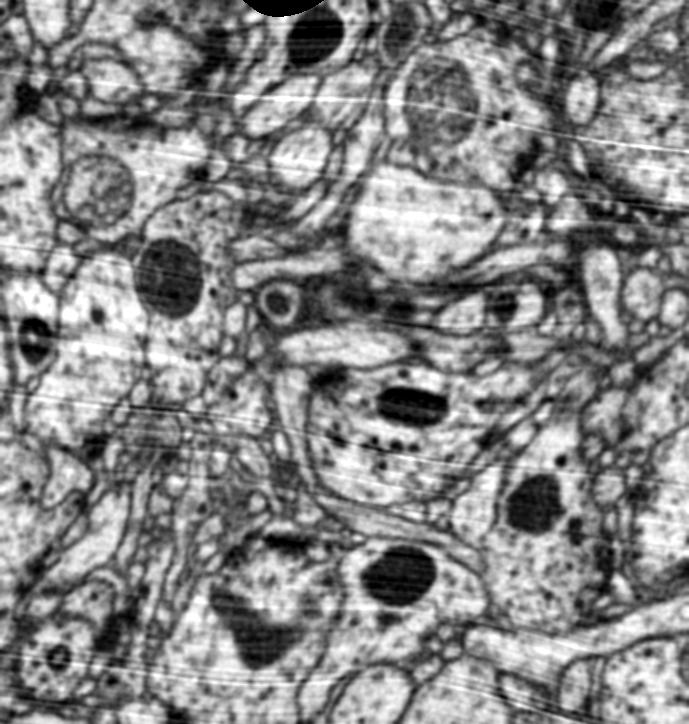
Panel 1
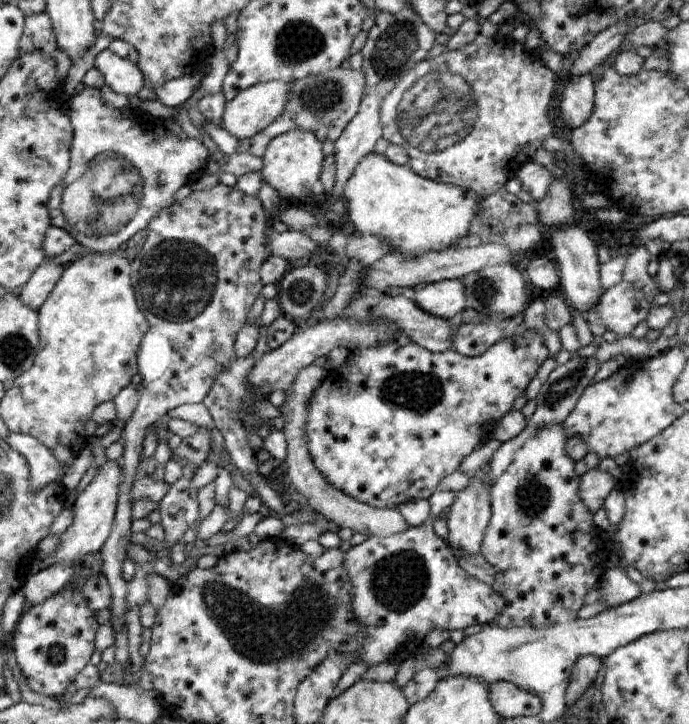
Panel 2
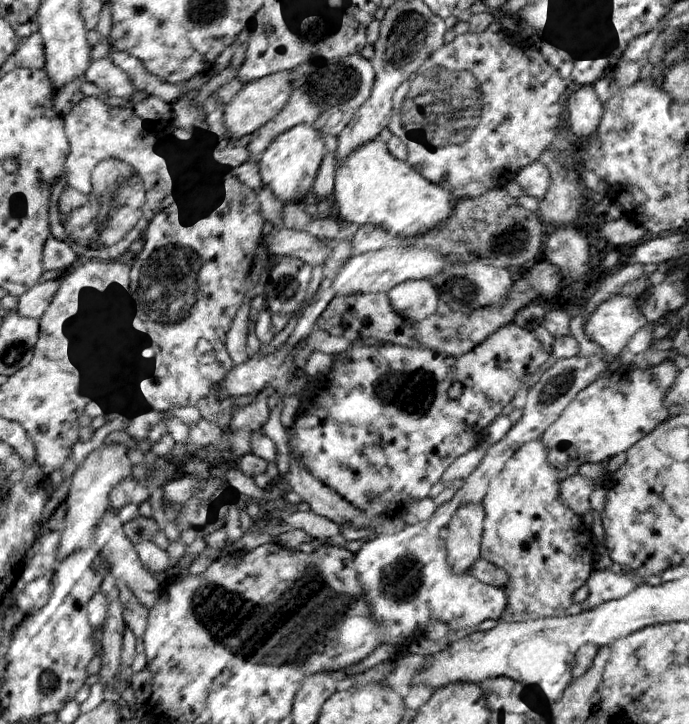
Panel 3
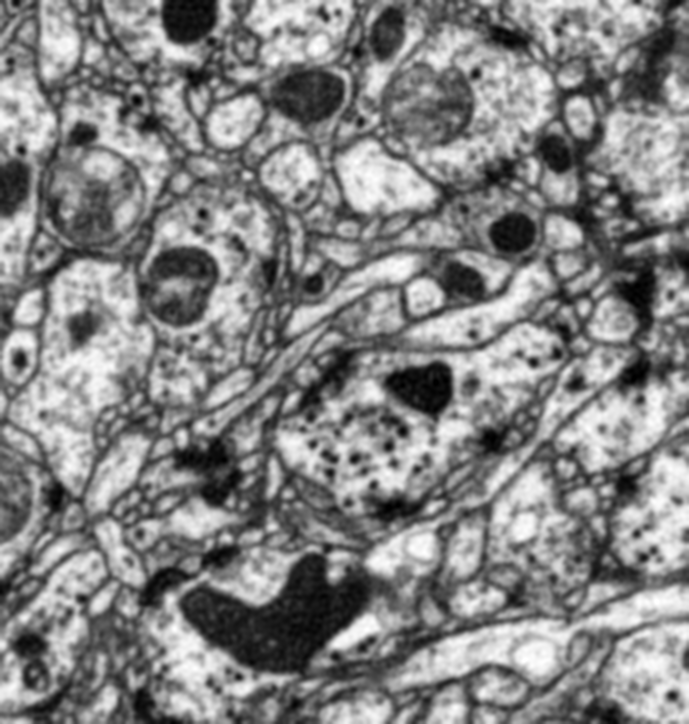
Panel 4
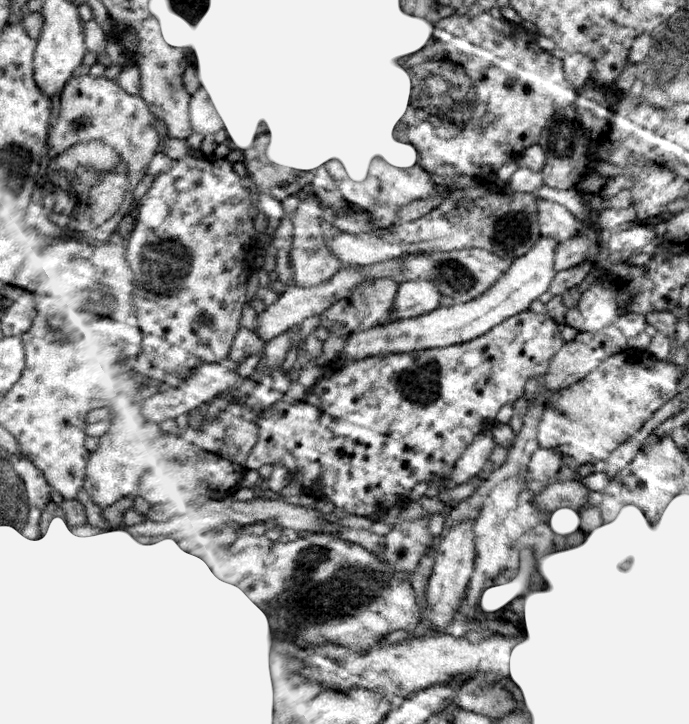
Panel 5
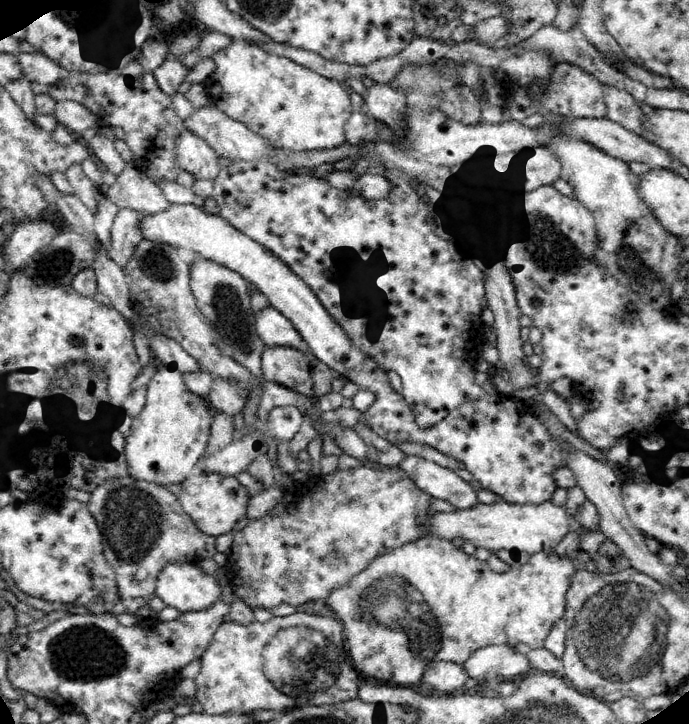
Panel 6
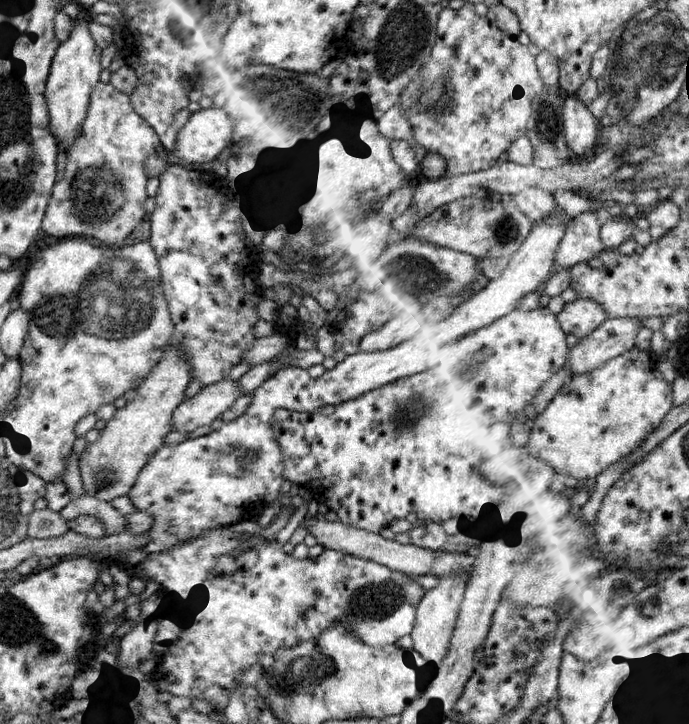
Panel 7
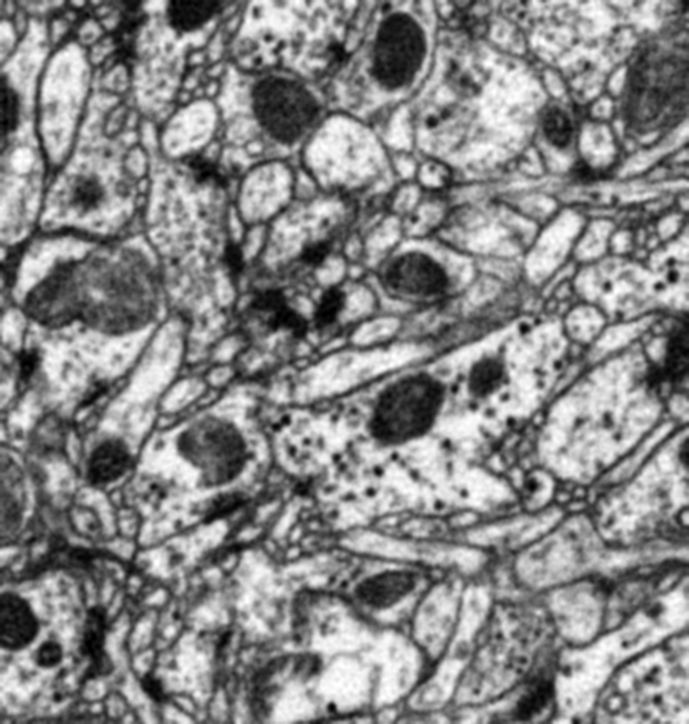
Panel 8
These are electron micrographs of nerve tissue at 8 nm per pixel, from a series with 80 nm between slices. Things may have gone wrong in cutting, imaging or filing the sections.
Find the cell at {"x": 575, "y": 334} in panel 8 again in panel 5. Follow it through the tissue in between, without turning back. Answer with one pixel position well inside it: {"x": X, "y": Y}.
{"x": 597, "y": 309}

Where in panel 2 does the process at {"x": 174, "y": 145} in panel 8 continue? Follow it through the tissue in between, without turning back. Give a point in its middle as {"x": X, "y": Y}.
{"x": 250, "y": 113}

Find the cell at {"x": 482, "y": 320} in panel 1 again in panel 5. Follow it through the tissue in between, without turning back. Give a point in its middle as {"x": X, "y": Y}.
{"x": 415, "y": 299}

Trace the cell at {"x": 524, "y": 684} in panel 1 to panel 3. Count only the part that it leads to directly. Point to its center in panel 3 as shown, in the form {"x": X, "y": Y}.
{"x": 501, "y": 693}

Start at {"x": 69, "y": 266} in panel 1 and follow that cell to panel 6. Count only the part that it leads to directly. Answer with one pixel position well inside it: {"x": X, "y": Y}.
{"x": 445, "y": 676}

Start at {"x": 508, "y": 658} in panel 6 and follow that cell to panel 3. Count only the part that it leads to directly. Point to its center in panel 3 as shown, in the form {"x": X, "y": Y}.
{"x": 16, "y": 336}

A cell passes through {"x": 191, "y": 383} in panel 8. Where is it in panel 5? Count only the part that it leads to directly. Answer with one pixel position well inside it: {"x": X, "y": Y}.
{"x": 211, "y": 381}

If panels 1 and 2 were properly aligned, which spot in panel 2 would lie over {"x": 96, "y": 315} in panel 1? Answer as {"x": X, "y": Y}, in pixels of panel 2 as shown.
{"x": 83, "y": 320}

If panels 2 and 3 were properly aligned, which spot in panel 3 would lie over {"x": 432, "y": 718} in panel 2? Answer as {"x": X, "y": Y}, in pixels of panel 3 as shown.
{"x": 435, "y": 718}

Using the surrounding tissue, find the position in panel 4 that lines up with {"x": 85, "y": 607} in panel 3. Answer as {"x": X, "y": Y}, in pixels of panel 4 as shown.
{"x": 82, "y": 601}

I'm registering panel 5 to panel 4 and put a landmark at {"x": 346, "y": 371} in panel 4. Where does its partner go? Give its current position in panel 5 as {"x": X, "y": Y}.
{"x": 343, "y": 365}

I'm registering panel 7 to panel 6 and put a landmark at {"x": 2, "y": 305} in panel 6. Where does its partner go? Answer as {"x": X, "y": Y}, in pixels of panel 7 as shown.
{"x": 534, "y": 63}

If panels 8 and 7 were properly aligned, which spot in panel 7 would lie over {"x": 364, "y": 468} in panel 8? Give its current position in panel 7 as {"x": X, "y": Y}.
{"x": 370, "y": 473}

